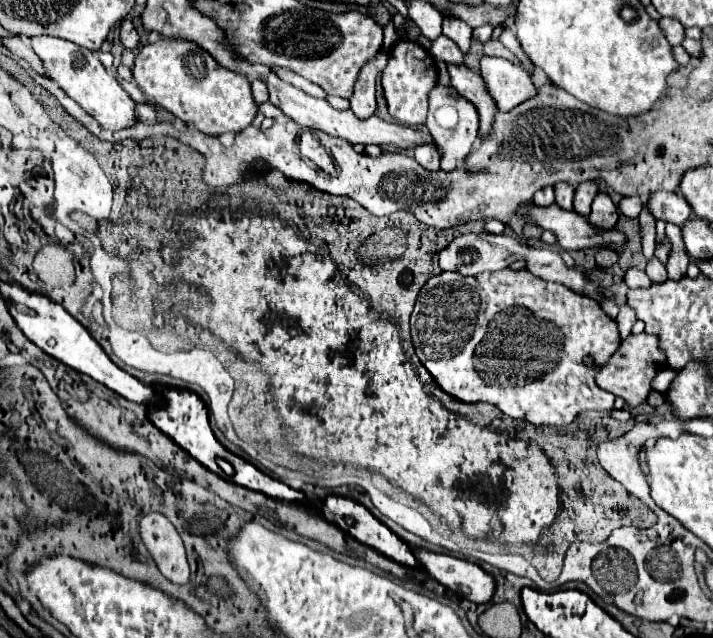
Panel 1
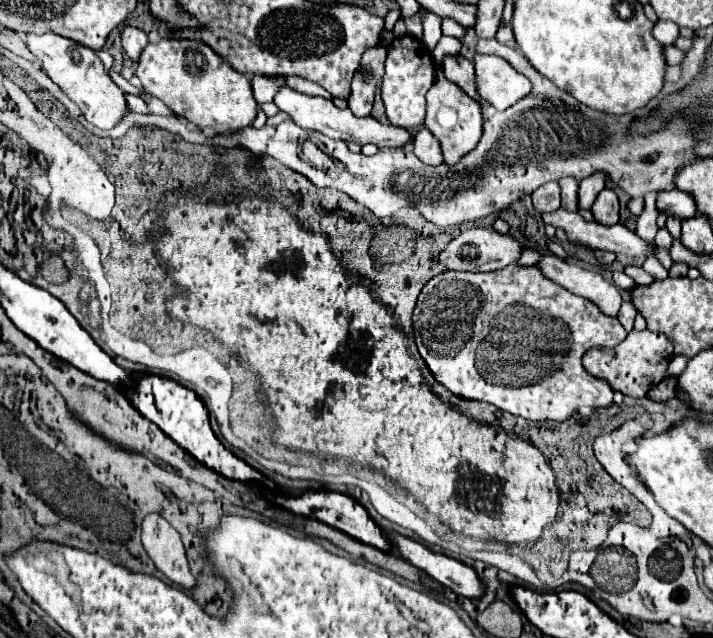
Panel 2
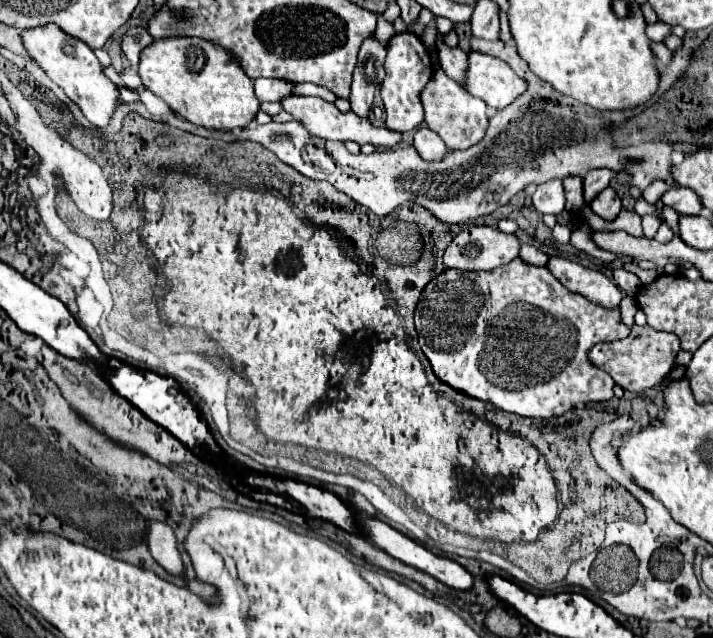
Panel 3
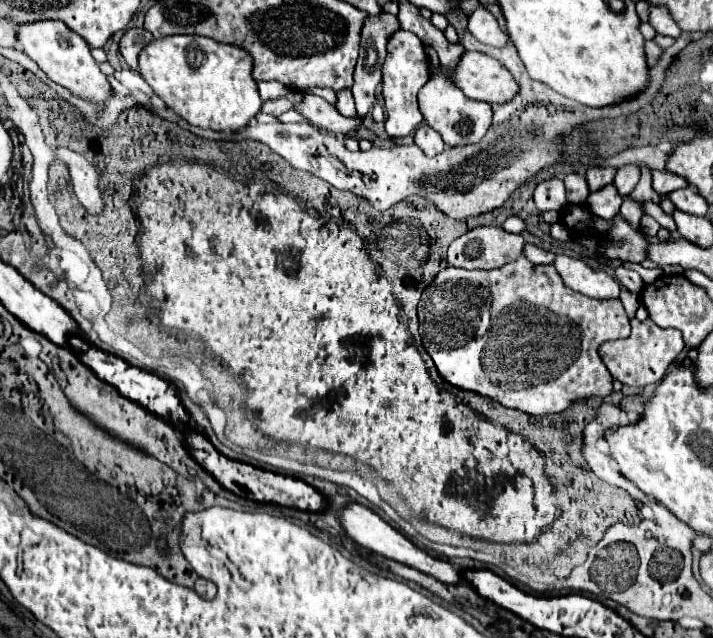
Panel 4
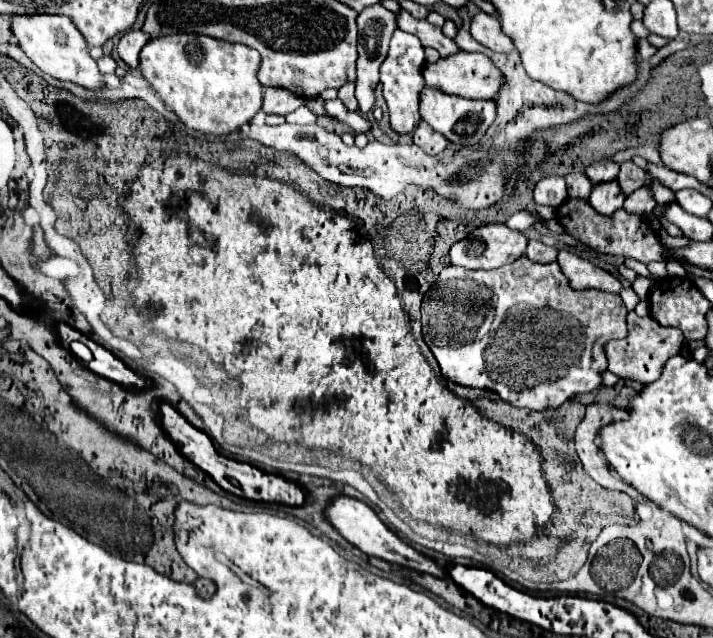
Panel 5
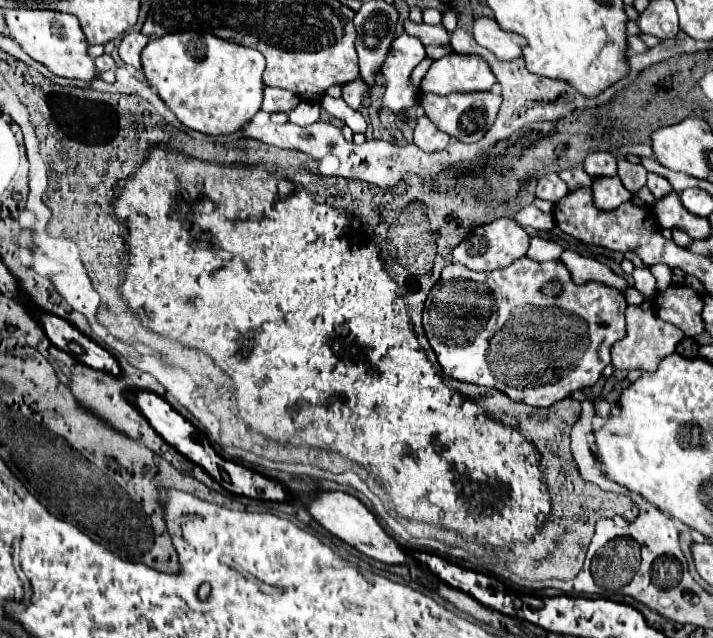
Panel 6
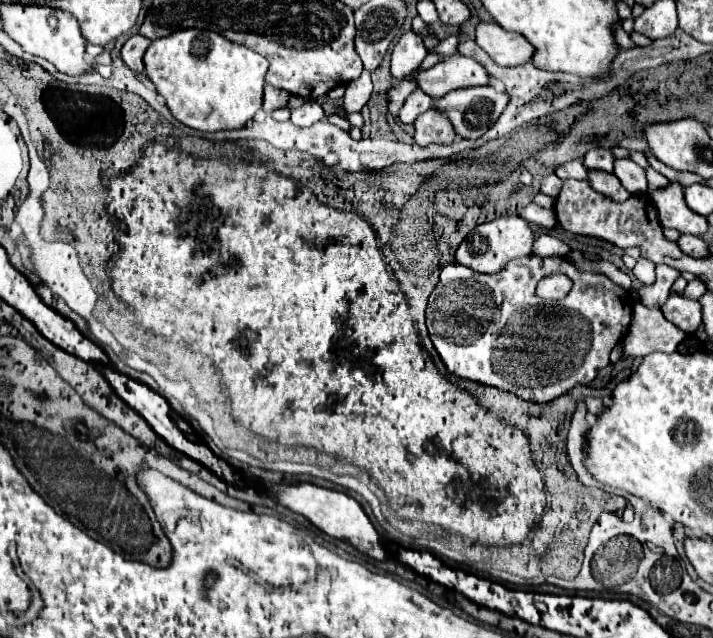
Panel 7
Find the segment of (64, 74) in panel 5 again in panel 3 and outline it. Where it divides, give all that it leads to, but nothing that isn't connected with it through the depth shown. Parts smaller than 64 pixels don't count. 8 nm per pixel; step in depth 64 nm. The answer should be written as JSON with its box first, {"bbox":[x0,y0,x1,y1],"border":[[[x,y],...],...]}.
{"bbox":[22,24,118,128],"border":[[[44,24],[38,28],[30,28],[22,32],[22,42],[28,56],[54,80],[70,100],[74,100],[84,116],[98,128],[106,128],[108,120],[118,104],[118,88],[112,80],[108,80],[102,72],[102,66],[94,52],[78,38],[68,36],[56,24]]]}

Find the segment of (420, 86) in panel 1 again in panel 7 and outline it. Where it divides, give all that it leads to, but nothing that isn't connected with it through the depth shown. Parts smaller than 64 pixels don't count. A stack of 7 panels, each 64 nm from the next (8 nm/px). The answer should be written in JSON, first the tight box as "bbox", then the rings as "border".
{"bbox":[390,30,428,78],"border":[[[412,30],[404,32],[392,50],[392,68],[390,68],[392,76],[404,78],[406,74],[410,74],[412,70],[416,70],[422,64],[426,54],[428,50],[424,42],[420,40],[420,36]]]}

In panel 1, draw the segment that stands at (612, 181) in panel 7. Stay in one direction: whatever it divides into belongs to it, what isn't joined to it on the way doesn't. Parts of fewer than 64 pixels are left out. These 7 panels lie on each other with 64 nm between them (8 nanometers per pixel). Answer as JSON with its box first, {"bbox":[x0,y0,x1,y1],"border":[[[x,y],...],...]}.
{"bbox":[588,192,618,228],"border":[[[600,192],[594,202],[592,202],[592,212],[588,216],[588,220],[598,226],[598,228],[614,228],[618,222],[618,208],[612,202],[610,194]]]}

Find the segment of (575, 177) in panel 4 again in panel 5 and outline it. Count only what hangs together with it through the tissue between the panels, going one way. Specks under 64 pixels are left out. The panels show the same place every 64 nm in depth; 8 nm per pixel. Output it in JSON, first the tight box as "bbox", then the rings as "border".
{"bbox":[564,172,592,198],"border":[[[572,172],[564,176],[568,184],[568,196],[570,198],[588,198],[592,192],[592,182],[584,172]]]}

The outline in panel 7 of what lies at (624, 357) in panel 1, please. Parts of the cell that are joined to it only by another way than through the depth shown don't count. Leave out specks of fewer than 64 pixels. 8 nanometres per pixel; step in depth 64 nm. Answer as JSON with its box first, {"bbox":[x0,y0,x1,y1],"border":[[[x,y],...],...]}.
{"bbox":[624,304,684,356],"border":[[[634,304],[632,324],[624,338],[626,356],[646,356],[650,352],[674,352],[684,340],[684,332],[672,324],[658,308]]]}

